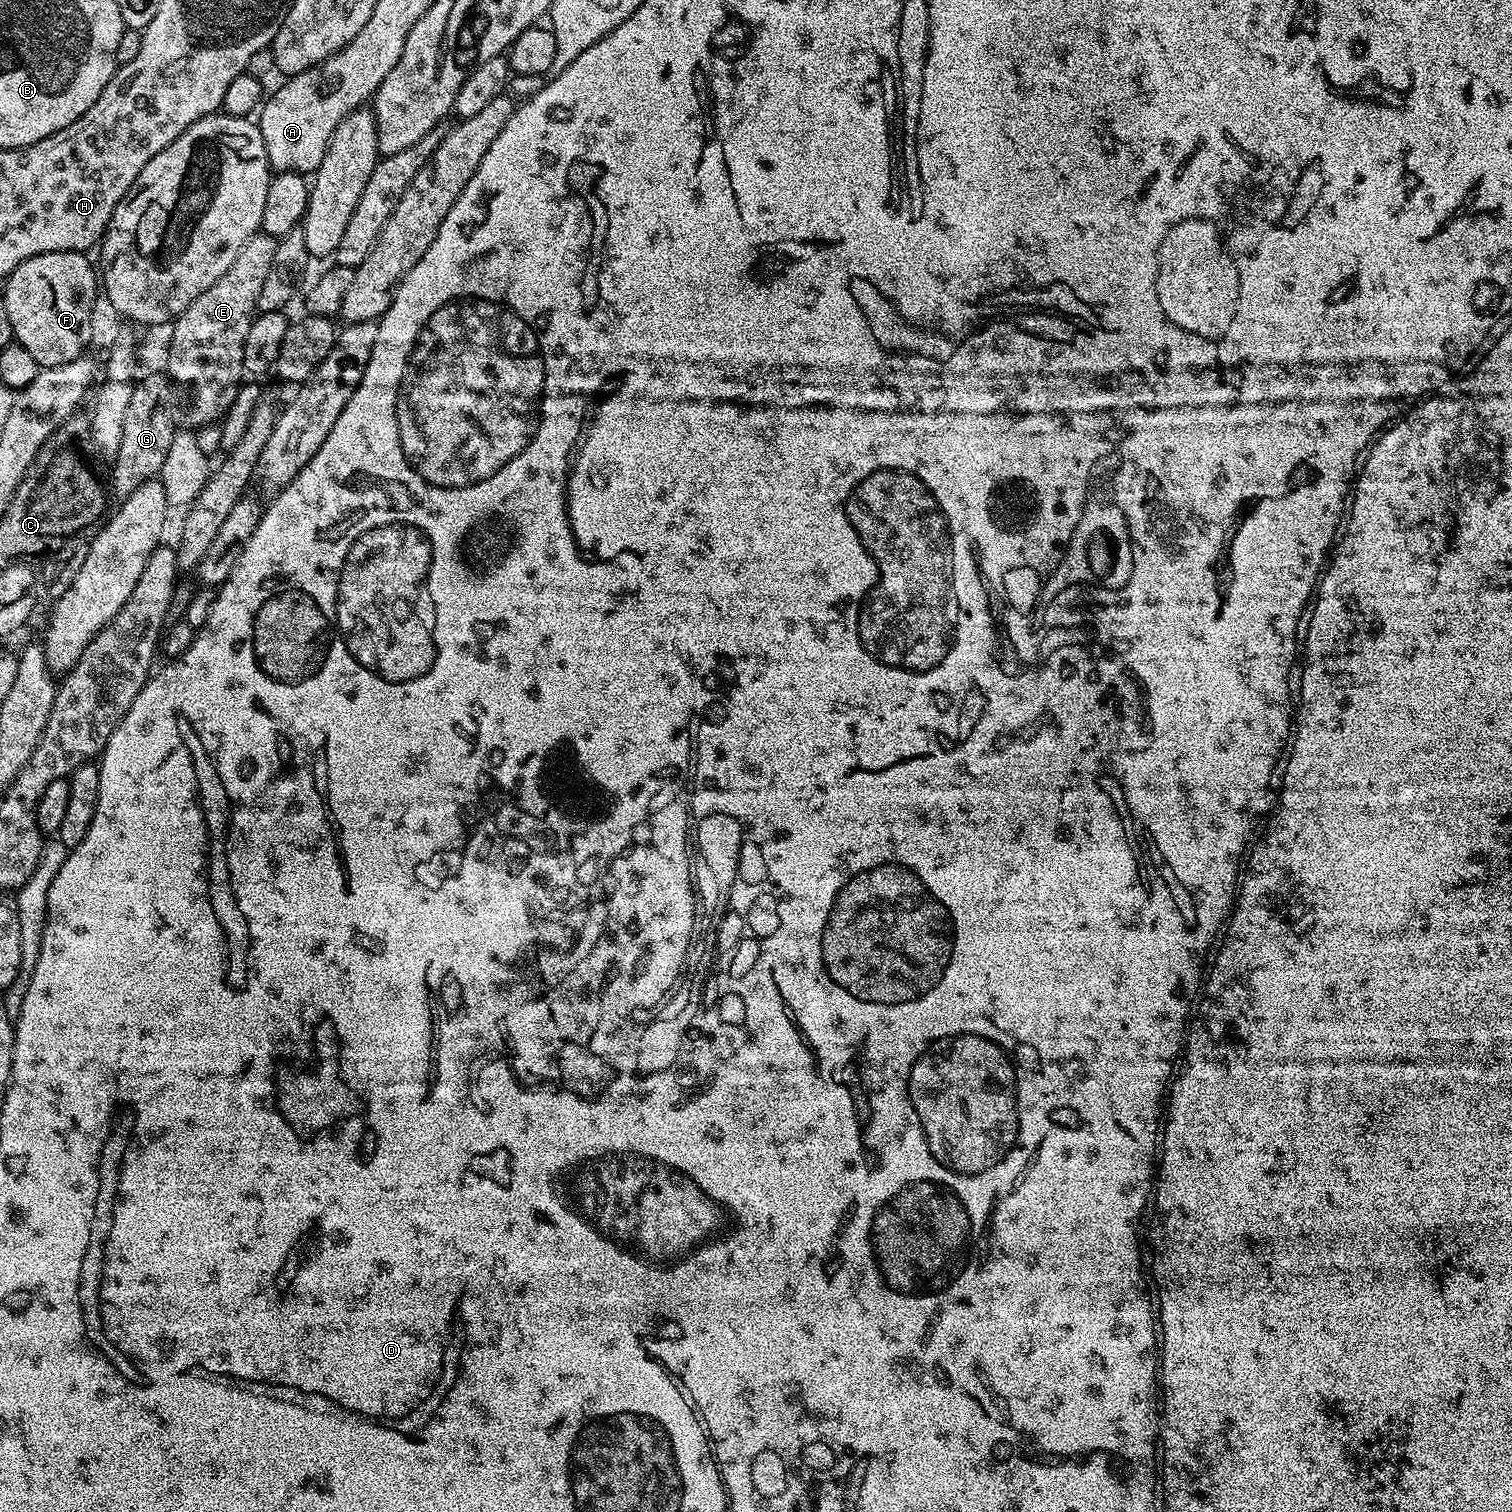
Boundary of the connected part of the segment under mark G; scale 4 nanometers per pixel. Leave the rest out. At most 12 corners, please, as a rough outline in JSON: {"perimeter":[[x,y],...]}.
{"perimeter":[[163,371],[133,385],[110,492],[159,477],[174,433]]}

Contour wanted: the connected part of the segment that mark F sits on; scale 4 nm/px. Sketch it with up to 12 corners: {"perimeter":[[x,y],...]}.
{"perimeter":[[31,256],[3,281],[15,343],[41,368],[85,355],[98,272]]}

